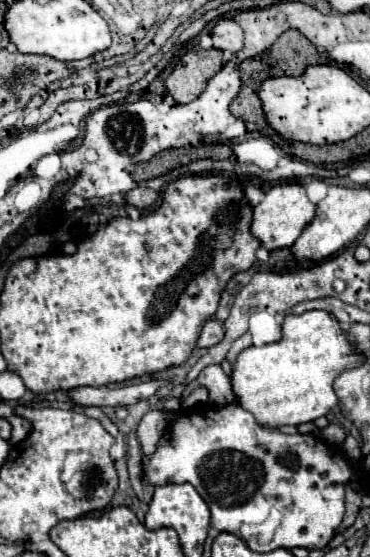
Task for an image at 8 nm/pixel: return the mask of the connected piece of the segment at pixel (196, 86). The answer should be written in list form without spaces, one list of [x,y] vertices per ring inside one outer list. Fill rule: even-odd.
[[[209,49],[199,53],[187,53],[181,57],[181,61],[175,65],[171,75],[165,79],[167,91],[173,95],[177,103],[189,103],[199,97],[199,93],[205,89],[205,83],[209,77],[213,77],[223,61],[223,51]]]

